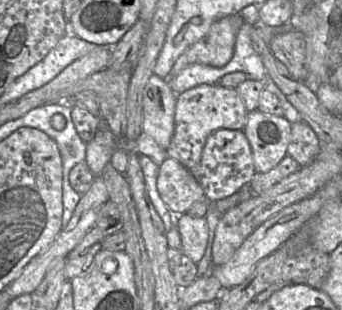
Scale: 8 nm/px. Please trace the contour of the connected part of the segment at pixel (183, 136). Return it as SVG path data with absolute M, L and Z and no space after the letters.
M202 84L184 91L177 95L174 134L166 153L188 169L200 183L201 158L207 138L219 129L243 130L247 115L248 111L235 88Z

